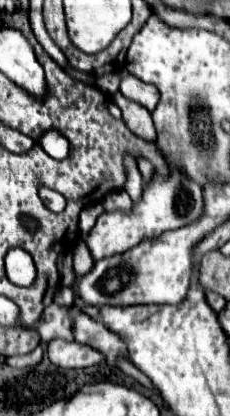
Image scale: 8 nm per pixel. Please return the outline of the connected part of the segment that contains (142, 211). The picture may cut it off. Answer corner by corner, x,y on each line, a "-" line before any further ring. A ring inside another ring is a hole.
169,165
169,169
171,169
169,179
163,181
155,177
151,183
144,184
143,199
141,203
133,205
131,213
121,213
121,211
103,213
97,219
95,227
83,237
83,243
91,251
93,261
99,261
99,259
105,259
117,253
125,253
127,249
141,243
145,237
159,235
161,231
167,231
167,229
191,225
193,221
197,221
197,217
201,217
203,197
201,197
199,185
193,183
189,177
181,175
173,165

